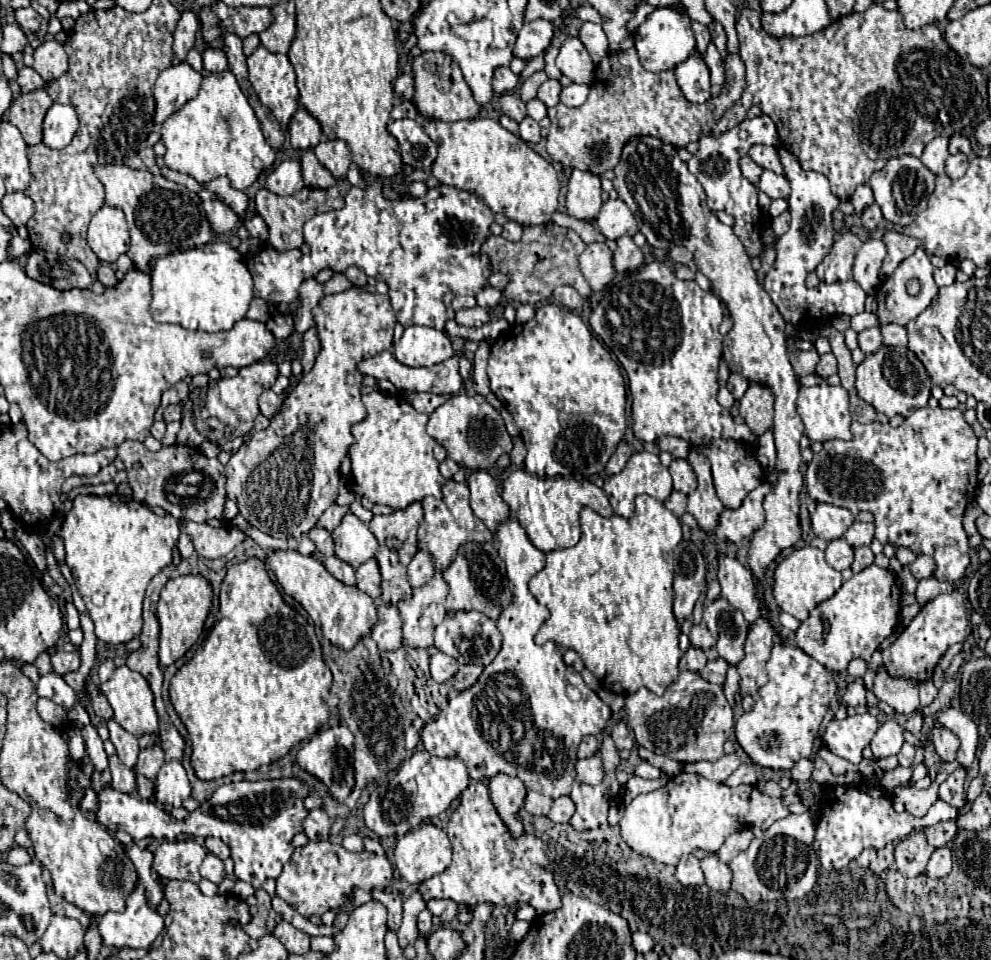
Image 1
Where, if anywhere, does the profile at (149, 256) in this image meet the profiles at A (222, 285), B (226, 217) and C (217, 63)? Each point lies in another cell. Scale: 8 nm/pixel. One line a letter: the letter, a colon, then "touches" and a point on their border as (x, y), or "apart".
A: touches (180, 251)
B: touches (208, 220)
C: apart

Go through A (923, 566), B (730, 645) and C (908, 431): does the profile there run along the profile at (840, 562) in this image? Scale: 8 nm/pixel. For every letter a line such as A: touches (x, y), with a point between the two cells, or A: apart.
A: apart
B: apart
C: apart

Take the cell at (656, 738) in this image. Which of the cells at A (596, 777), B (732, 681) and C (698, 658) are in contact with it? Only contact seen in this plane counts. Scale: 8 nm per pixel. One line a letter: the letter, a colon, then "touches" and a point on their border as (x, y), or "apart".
A: apart
B: touches (726, 697)
C: touches (690, 670)

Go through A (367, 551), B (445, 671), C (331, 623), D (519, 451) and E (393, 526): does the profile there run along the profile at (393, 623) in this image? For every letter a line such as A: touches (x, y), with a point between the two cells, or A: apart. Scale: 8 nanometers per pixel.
A: apart
B: apart
C: touches (377, 616)
D: apart
E: touches (388, 603)

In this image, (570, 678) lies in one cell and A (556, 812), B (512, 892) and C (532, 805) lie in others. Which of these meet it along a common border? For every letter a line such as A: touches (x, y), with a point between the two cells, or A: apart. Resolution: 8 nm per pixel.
A: touches (561, 796)
B: touches (478, 780)
C: touches (541, 793)

